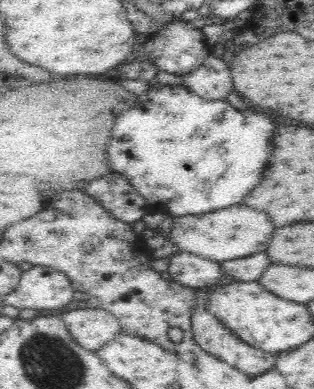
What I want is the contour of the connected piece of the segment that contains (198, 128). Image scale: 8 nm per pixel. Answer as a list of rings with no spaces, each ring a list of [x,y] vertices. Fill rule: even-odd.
[[[159,82],[157,84],[151,83],[146,92],[139,96],[140,98],[138,98],[138,102],[134,104],[134,108],[126,110],[124,114],[120,114],[120,116],[116,118],[116,124],[114,124],[114,128],[112,128],[112,138],[110,138],[110,142],[108,142],[108,160],[110,160],[112,172],[122,174],[122,177],[136,189],[136,193],[144,199],[144,202],[146,202],[146,206],[144,206],[145,212],[162,213],[164,216],[171,217],[208,214],[234,206],[234,204],[240,204],[240,202],[244,200],[244,196],[260,182],[262,170],[266,168],[268,154],[272,152],[270,138],[272,138],[272,132],[274,132],[274,128],[276,128],[276,124],[272,122],[270,116],[264,116],[264,114],[258,114],[258,112],[250,112],[250,110],[238,112],[238,110],[234,110],[227,101],[204,100],[180,85],[163,85]]]

